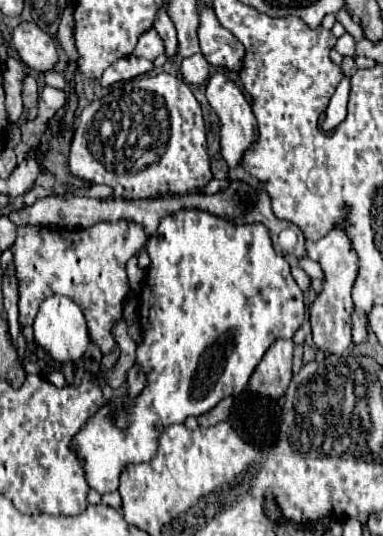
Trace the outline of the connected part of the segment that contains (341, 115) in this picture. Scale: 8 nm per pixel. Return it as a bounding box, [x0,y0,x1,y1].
[323,77,349,131]

